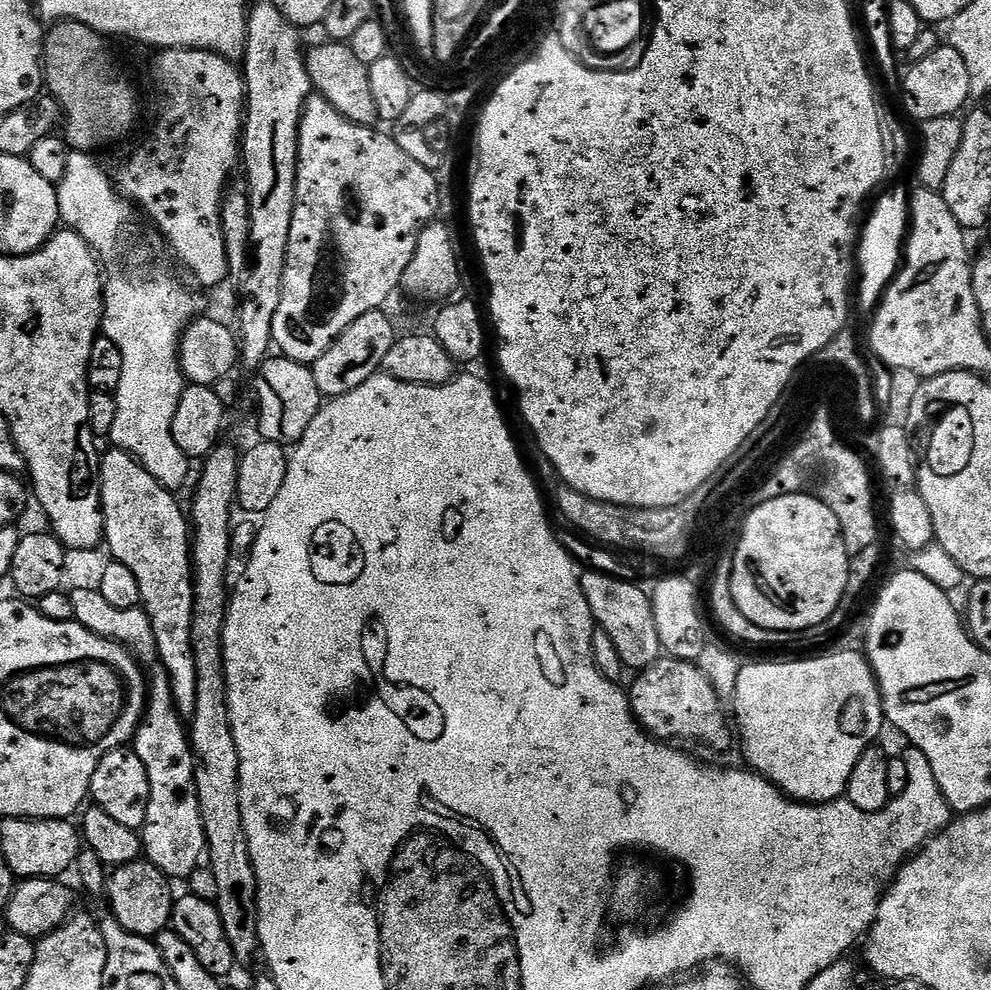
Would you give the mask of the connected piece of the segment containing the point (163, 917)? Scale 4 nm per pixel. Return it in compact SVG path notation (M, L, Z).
M147 858L121 864L111 869L107 877L106 900L117 922L134 935L155 938L165 931L172 922L174 891L169 877Z

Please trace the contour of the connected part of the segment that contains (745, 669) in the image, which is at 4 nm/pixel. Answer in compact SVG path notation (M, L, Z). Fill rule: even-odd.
M832 652L829 656L816 656L813 660L792 660L789 664L744 664L736 679L736 690L731 693L732 708L736 711L734 728L740 731L740 748L748 759L747 767L770 781L775 788L780 789L785 796L800 801L801 804L828 804L831 800L839 800L848 791L850 774L854 774L854 766L858 766L858 758L867 748L873 747L880 736L880 731L886 728L884 704L880 701L880 688L876 684L876 675L868 663L865 653Z

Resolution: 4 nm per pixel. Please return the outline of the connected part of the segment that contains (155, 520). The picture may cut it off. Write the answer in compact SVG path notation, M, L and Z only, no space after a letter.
M115 446L109 447L109 452L103 453L100 462L100 509L104 512L104 538L103 543L108 544L108 552L113 561L122 566L127 566L134 573L134 579L138 581L138 590L140 591L140 603L146 615L150 618L150 626L154 630L154 640L156 642L156 652L158 655L159 667L164 669L168 675L170 682L170 694L174 694L174 706L178 710L178 714L185 718L191 718L194 714L194 705L198 703L198 666L194 666L194 646L190 638L190 626L194 622L194 573L192 570L192 550L190 547L190 520L180 509L180 504L175 500L173 493L160 485L158 478L154 478L154 474L150 474L139 464L135 458Z

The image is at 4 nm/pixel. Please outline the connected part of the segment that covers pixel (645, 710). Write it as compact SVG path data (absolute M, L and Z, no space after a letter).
M661 658L643 669L630 684L632 715L649 736L665 742L693 740L708 748L726 747L730 724L724 721L720 700L721 693L708 681L704 669L687 660Z

